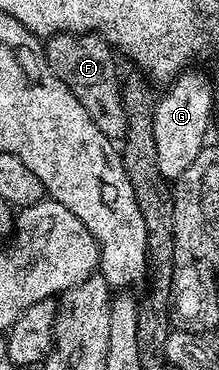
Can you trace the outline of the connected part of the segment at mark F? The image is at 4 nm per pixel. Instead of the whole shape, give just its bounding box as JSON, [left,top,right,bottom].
[45,37,127,143]

